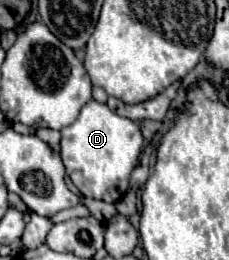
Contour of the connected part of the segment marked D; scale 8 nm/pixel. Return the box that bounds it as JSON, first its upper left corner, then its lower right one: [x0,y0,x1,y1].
[60,100,144,202]

